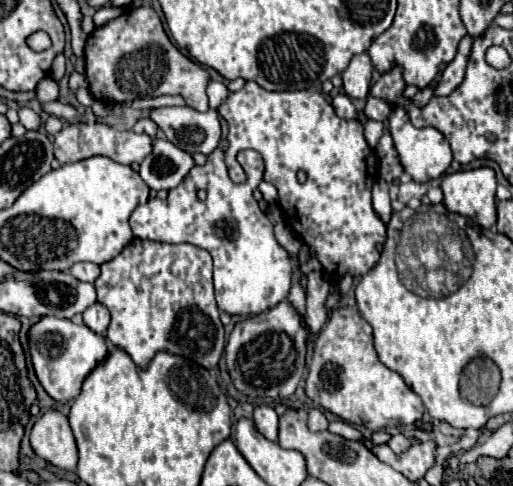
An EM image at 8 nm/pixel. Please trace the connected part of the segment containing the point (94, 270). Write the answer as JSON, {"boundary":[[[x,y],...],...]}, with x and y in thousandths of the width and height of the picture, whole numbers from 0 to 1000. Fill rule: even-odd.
{"boundary":[[[148,541],[136,562],[156,574],[156,578],[168,578],[168,582],[183,582],[191,570],[195,570],[195,549],[187,541]]]}

